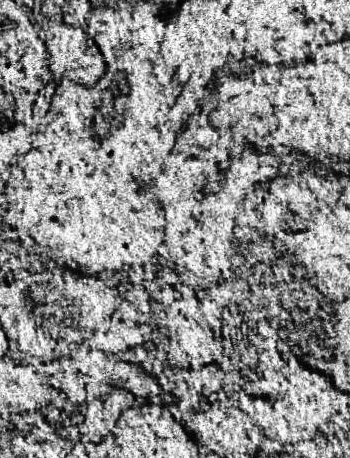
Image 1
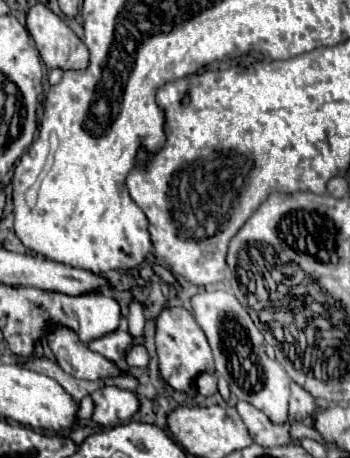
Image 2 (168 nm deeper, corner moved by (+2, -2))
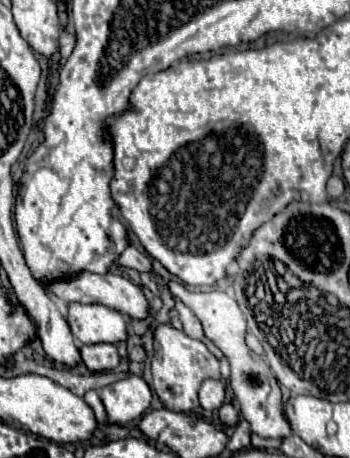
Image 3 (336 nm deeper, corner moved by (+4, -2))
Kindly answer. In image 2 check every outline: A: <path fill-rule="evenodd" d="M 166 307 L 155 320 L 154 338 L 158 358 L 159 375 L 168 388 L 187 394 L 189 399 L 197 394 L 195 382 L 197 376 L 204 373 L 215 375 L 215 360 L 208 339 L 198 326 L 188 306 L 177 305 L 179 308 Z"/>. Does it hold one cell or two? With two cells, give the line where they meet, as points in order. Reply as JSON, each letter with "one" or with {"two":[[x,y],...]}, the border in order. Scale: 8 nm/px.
{"A":"one"}

